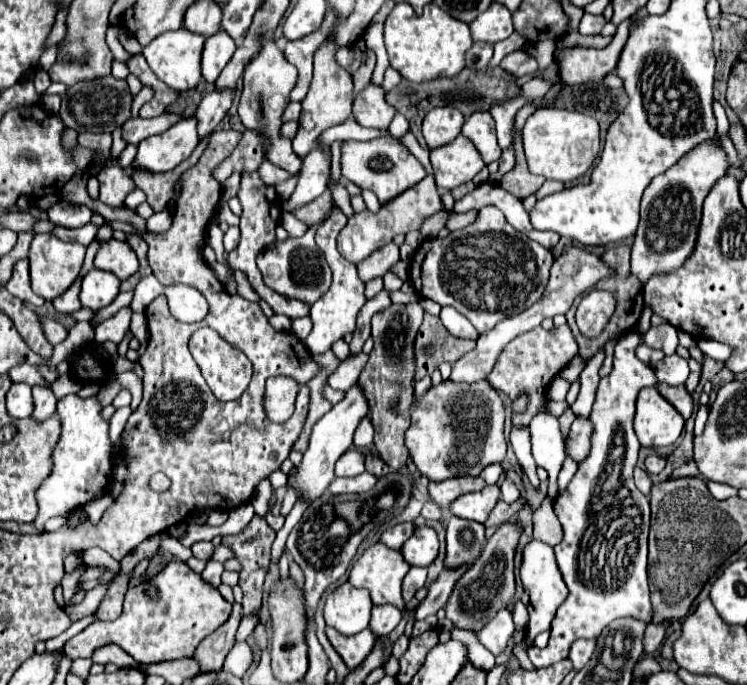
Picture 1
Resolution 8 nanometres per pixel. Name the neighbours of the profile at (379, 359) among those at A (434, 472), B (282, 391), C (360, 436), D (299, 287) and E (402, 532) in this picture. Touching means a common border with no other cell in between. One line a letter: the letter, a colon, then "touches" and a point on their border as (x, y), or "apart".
A: touches (406, 430)
B: apart
C: touches (373, 427)
D: apart
E: apart

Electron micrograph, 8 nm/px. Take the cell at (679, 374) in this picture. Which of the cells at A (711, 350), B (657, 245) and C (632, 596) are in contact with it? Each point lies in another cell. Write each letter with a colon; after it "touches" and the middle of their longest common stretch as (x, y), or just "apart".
A: apart
B: apart
C: touches (655, 375)

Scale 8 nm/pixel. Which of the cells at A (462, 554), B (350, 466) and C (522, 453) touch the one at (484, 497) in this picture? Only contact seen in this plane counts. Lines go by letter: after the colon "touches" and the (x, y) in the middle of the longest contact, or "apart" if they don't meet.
A: touches (466, 518)
B: apart
C: apart

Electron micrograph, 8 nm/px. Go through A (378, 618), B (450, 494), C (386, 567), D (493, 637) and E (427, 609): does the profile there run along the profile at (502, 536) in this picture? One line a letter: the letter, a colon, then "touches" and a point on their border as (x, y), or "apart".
A: apart
B: apart
C: apart
D: touches (491, 619)
E: touches (453, 587)

